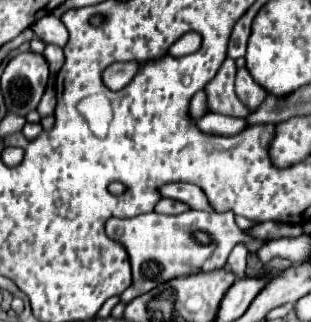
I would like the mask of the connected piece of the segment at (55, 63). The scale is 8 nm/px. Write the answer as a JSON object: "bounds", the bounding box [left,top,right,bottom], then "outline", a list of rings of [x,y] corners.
{"bounds":[44,44,64,74],"outline":[[[48,44],[46,50],[44,50],[44,58],[48,60],[48,64],[50,64],[50,72],[52,72],[52,74],[56,74],[56,72],[62,68],[62,64],[64,64],[64,52],[62,52],[60,46],[52,46],[52,44]]]}

